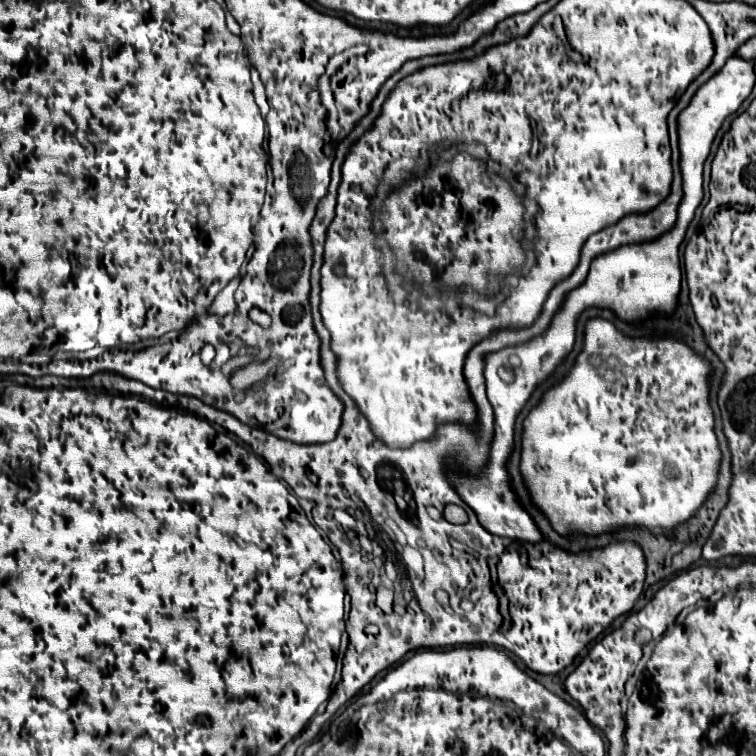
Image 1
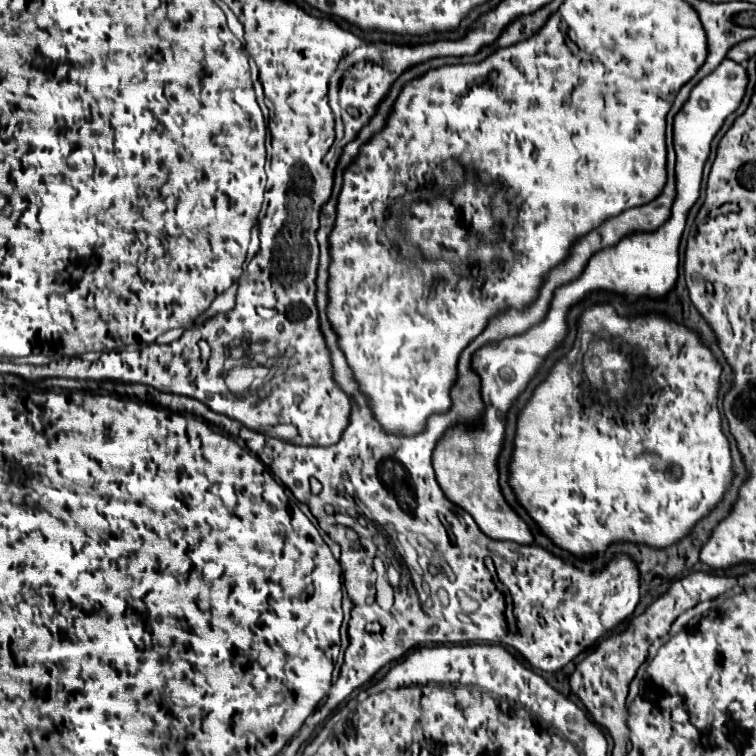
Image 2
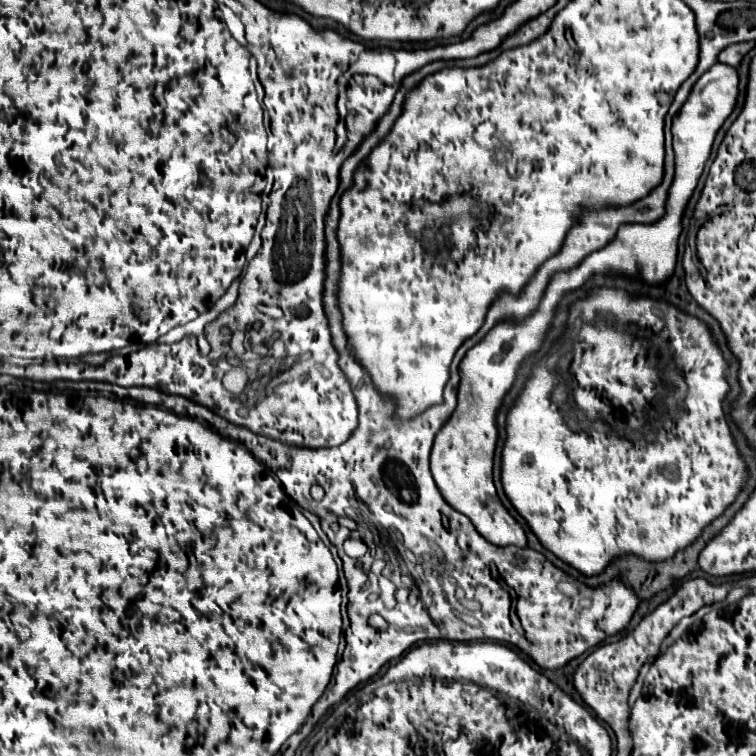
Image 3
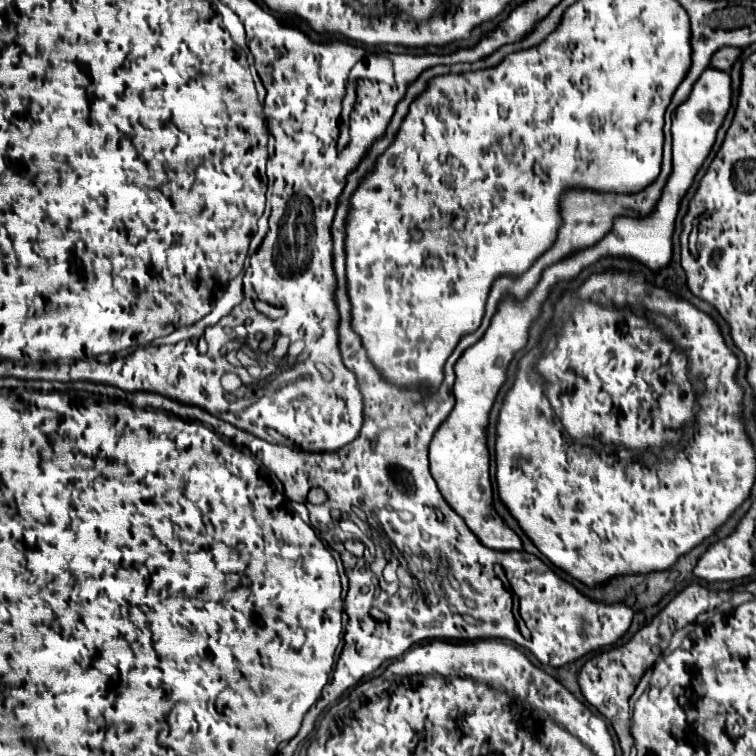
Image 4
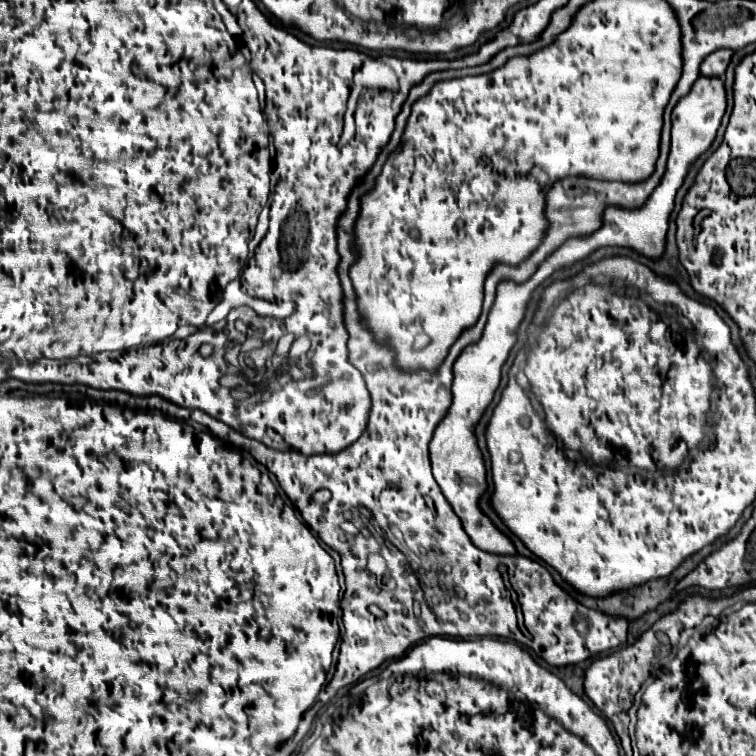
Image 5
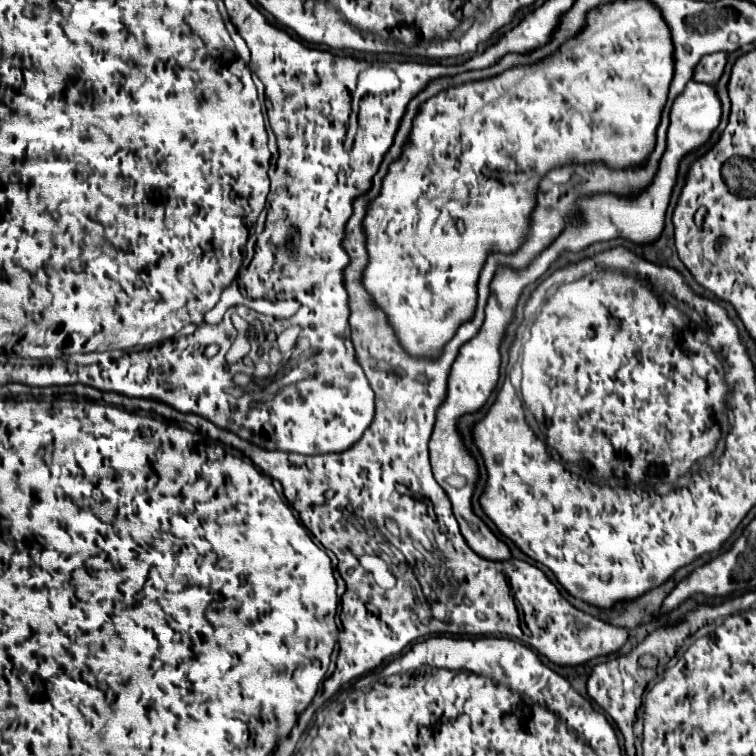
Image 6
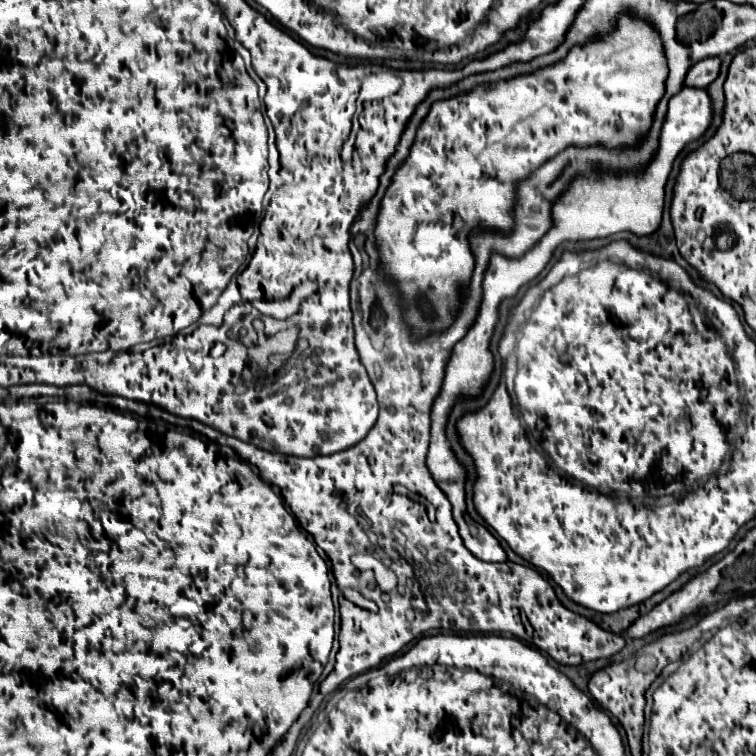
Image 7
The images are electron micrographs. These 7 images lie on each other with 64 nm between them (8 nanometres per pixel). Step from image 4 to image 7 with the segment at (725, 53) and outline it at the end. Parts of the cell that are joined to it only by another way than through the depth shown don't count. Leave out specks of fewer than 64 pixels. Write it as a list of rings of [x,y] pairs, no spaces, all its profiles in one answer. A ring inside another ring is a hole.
[[[710,56],[710,58],[704,58],[704,60],[696,62],[690,68],[684,84],[694,86],[694,88],[708,88],[708,84],[714,82],[718,74],[720,74],[720,58]]]

